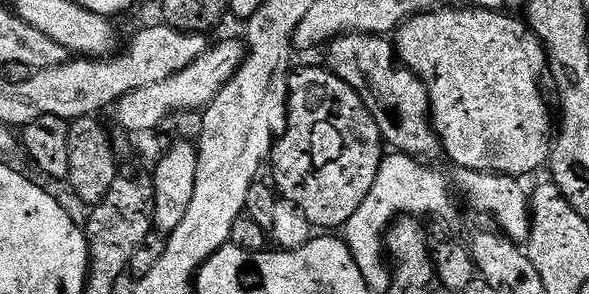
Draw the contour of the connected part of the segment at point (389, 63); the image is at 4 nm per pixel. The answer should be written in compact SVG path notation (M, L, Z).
M345 28L340 32L330 34L333 34L330 38L323 38L317 44L316 65L343 76L349 83L358 86L365 93L365 98L373 110L376 129L383 135L392 153L402 154L425 168L448 175L449 165L452 167L455 159L453 149L449 147L449 138L446 137L445 130L441 126L441 115L437 113L437 101L429 85L414 69L400 45L390 35L360 28Z

